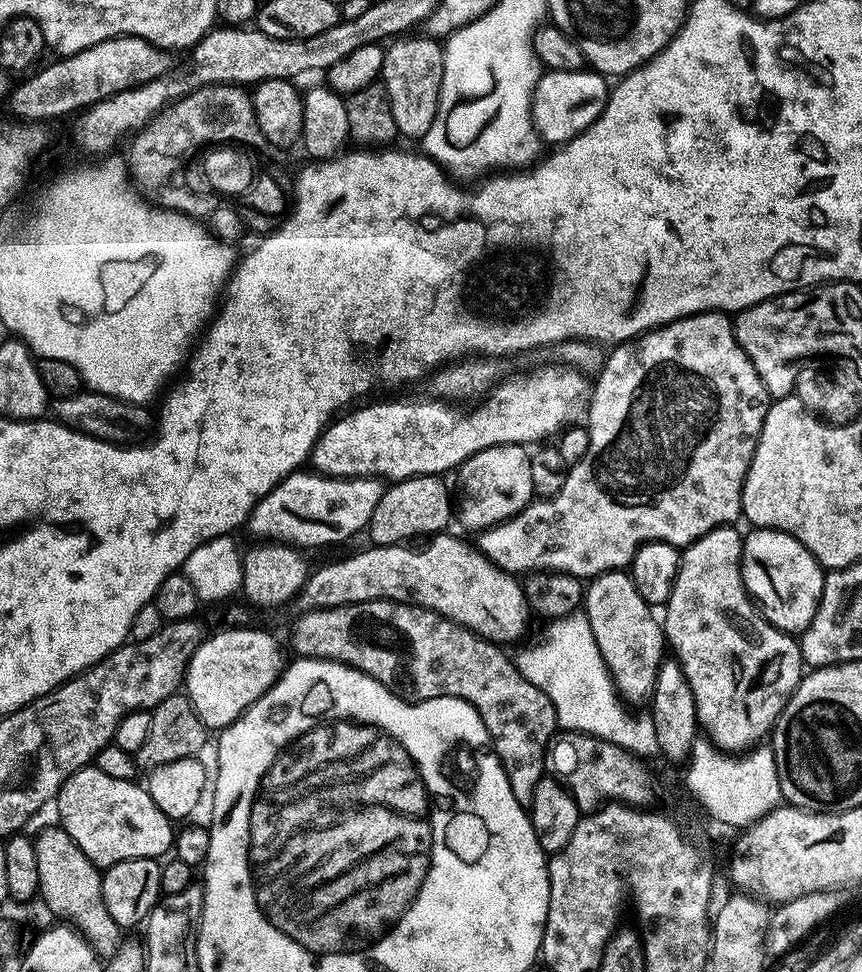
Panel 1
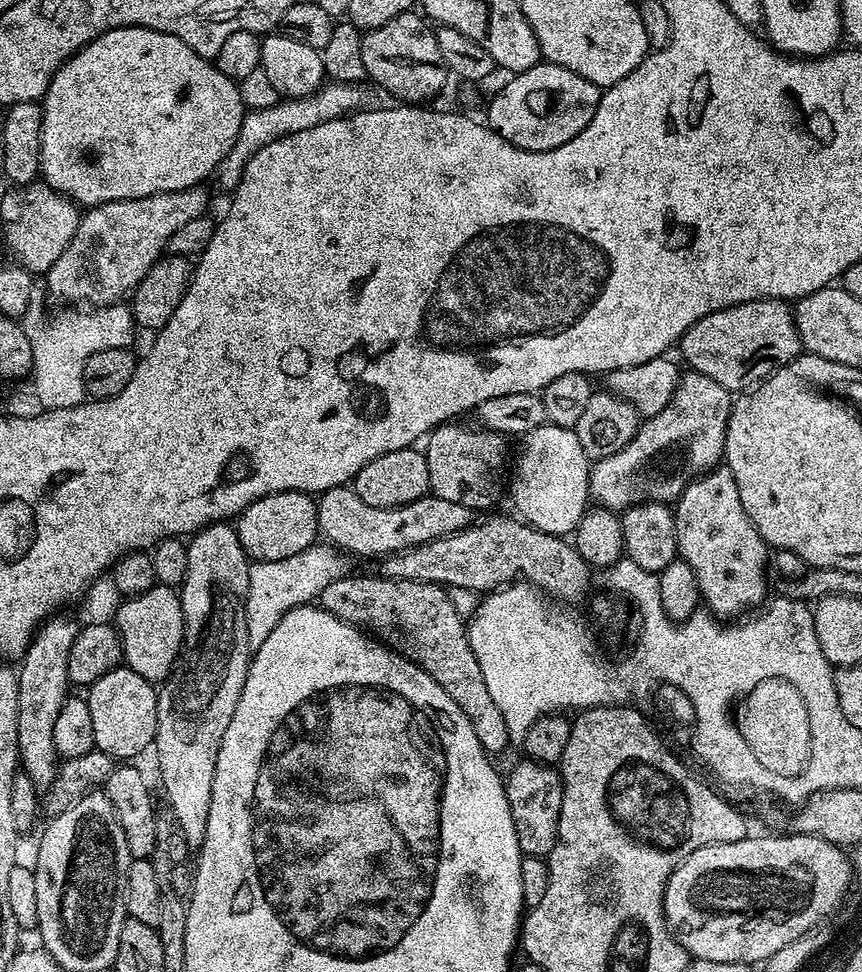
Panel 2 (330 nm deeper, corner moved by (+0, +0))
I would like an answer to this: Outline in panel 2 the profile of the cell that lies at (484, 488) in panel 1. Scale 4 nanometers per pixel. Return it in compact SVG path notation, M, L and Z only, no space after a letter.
M545 422L527 432L522 443L520 457L517 460L515 457L514 471L510 476L510 496L512 492L512 504L517 508L519 519L561 538L575 533L578 522L590 507L590 461L582 450L582 442L578 442L576 429Z

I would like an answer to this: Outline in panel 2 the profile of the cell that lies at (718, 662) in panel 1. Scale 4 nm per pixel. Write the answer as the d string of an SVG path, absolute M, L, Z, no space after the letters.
M717 466L713 468L711 472L693 480L692 483L688 484L683 494L680 495L676 501L674 501L674 515L676 517L676 551L679 559L685 560L690 566L690 570L694 570L694 578L696 579L698 590L700 591L700 599L703 607L717 618L740 618L743 617L749 610L759 609L761 605L765 603L766 597L769 595L769 593L767 594L767 568L770 568L770 549L758 534L758 530L754 526L754 522L750 522L750 518L742 506L742 498L738 498L738 482L734 482L732 472L727 468L727 466Z

